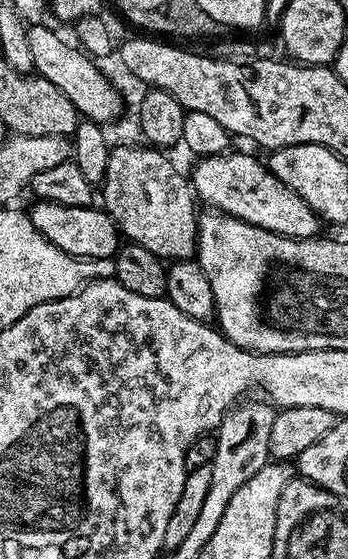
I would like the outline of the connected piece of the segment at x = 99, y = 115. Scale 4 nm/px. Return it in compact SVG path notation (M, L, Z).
M46 26L28 29L28 45L32 48L32 62L38 77L56 84L72 104L76 104L79 115L99 124L107 124L122 114L122 94L106 79L99 63L77 45L65 42L58 34L53 34Z

